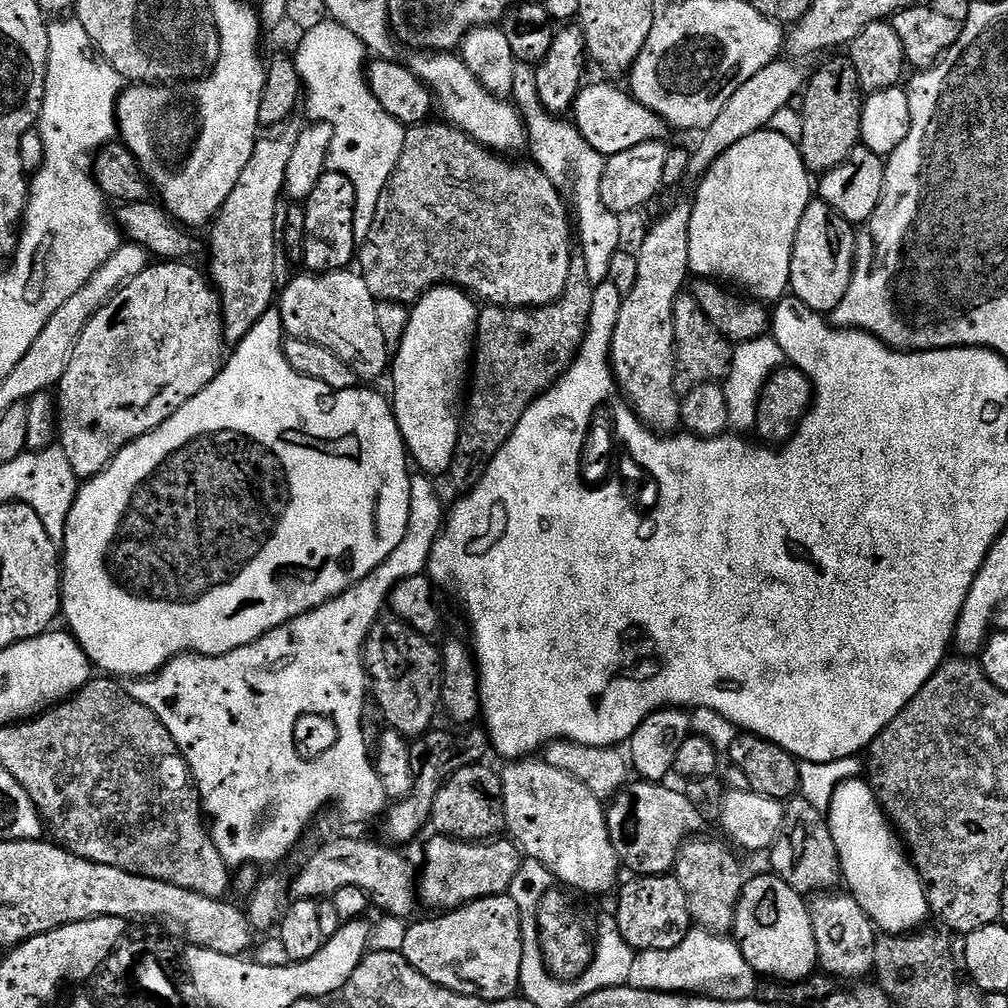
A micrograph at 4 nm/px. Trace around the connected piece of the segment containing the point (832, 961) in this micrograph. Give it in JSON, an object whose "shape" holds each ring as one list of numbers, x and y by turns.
{"shape":[[833,890,811,897,810,911,814,926,816,959,821,973,835,976,837,980,856,982,874,969,874,950,878,929,871,918,858,906,852,895,844,890]]}

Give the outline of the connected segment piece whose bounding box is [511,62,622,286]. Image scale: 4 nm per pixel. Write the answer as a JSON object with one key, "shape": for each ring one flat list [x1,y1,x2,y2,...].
{"shape":[[517,63,514,70,512,100,516,104,528,134,526,145,531,161,556,183,557,188,564,190,569,184,572,187,570,208,574,213,574,228,578,233,578,252,586,258,586,274,590,274,592,285,609,283,610,258,621,251,620,220,617,213,610,211,606,202,602,202,602,174,606,158,584,138,576,126,567,119,552,116,542,106,538,97,537,76,533,65]]}

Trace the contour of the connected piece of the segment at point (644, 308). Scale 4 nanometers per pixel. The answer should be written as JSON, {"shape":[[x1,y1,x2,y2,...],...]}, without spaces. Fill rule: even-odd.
{"shape":[[691,203,676,204,648,233,644,236,640,248,636,252,638,258,638,278,634,282,634,290,624,296,618,314,618,322,614,326,612,354,610,363,612,375,619,391,624,391,627,403,645,428,651,428,657,434,672,434,681,427,681,397,674,386,676,377,676,339,674,338,674,302,685,291,684,279,689,279,688,263,690,262,690,214]]}

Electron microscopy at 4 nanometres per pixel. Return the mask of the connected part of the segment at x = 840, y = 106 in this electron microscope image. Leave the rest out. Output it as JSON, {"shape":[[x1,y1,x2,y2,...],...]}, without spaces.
{"shape":[[828,60,816,73,812,72,802,92,803,98,802,140,798,147,809,173,820,176,842,166,842,162,862,144,860,131,865,97,851,60]]}

